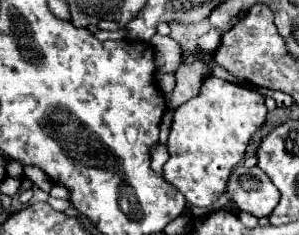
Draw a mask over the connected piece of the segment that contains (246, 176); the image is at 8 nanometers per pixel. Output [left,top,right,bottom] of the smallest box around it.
[227,165,279,217]

